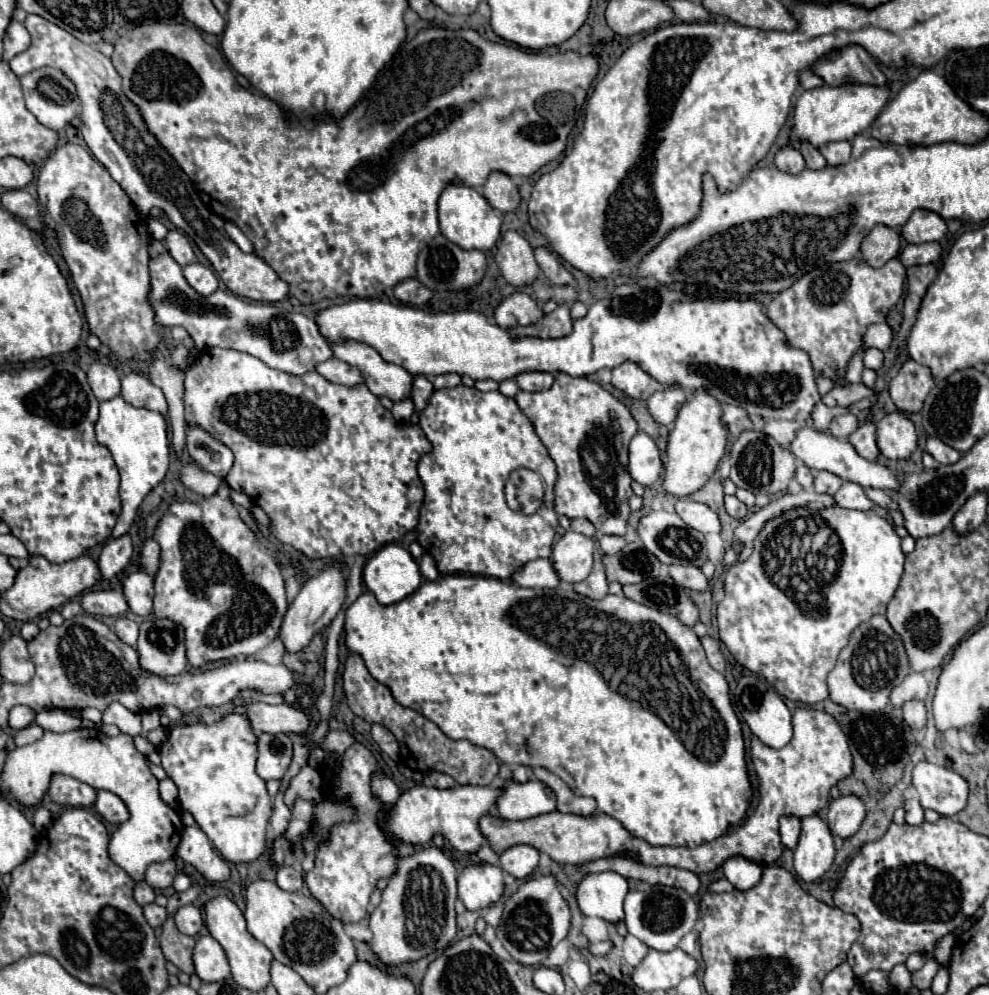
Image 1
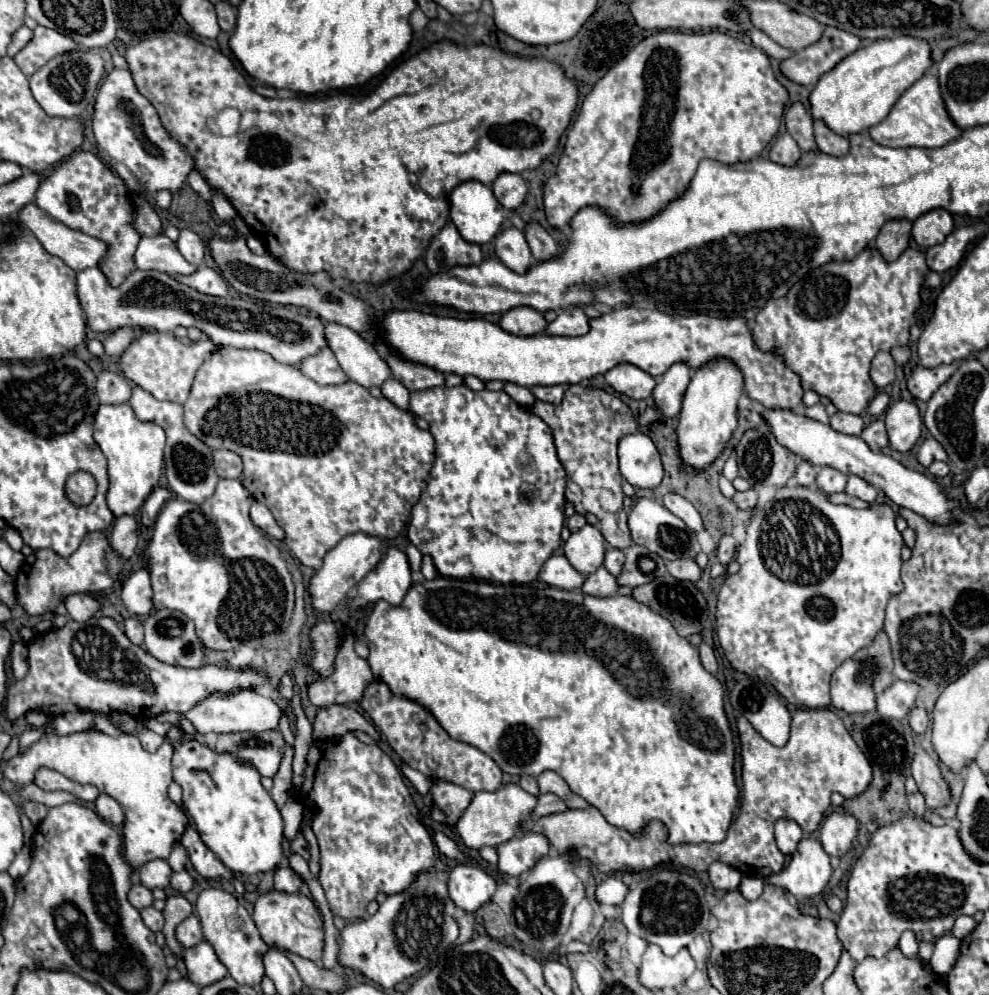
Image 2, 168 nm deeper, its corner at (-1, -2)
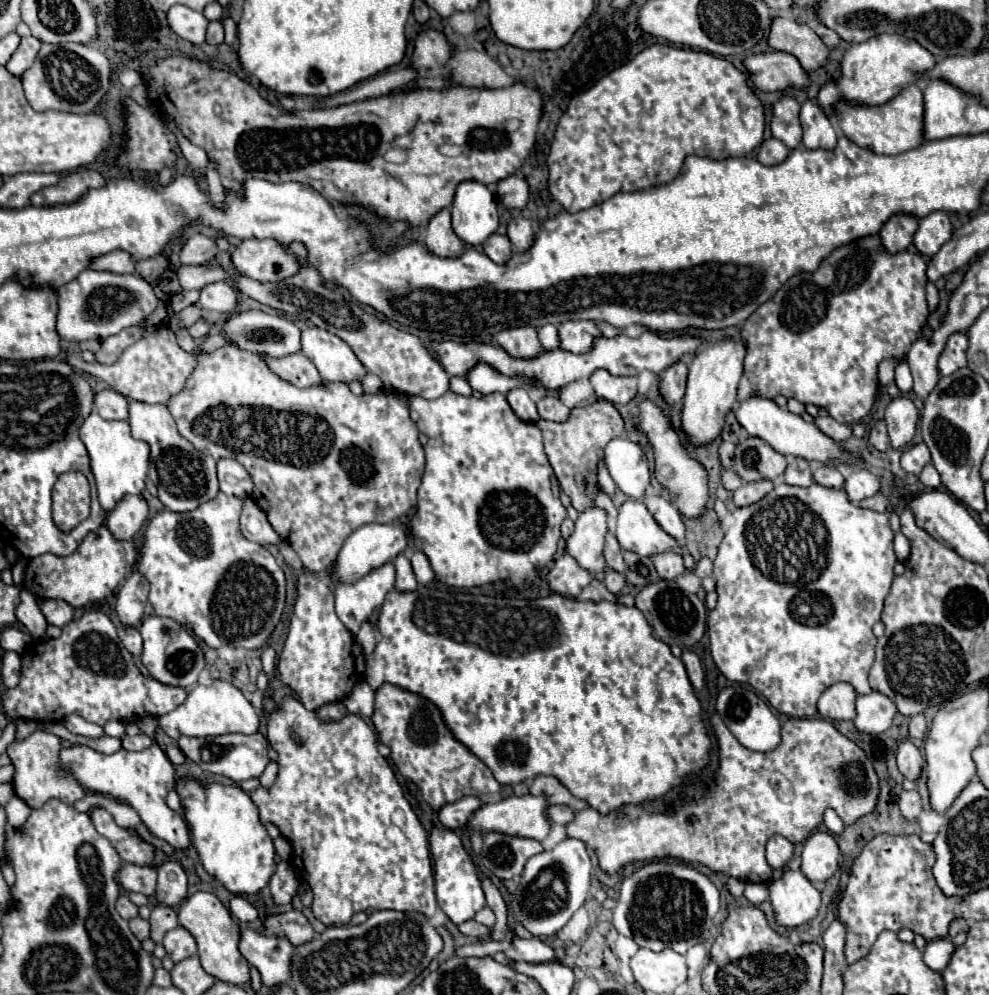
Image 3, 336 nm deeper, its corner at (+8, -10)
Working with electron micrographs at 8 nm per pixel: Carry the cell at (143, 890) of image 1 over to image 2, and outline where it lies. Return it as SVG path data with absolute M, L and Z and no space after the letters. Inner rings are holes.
M133 884L131 890L129 890L129 902L131 902L131 906L135 906L137 910L141 910L141 908L151 906L153 894L151 894L151 890L145 888L143 884Z

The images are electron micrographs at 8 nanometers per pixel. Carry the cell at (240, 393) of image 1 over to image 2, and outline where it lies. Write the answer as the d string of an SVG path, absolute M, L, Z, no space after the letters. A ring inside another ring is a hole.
M217 348L213 352L213 356L201 364L195 382L191 386L191 394L187 398L185 406L185 426L191 434L195 434L199 440L203 440L207 446L211 448L227 448L237 452L243 458L243 476L241 476L241 484L251 492L251 496L259 502L263 502L271 514L275 516L277 524L285 530L287 538L285 544L289 546L289 550L299 558L301 564L311 566L311 568L319 568L323 564L325 554L335 548L335 544L355 532L365 532L365 534L375 534L383 540L387 538L395 538L405 522L409 520L409 514L413 510L413 506L419 502L419 496L423 492L423 488L427 486L429 480L429 472L435 460L435 440L429 432L421 430L415 424L413 412L403 412L401 408L397 408L395 404L391 404L391 400L387 398L373 398L369 394L367 388L363 388L361 384L355 382L345 382L345 384L337 384L337 386L321 386L317 382L313 382L311 378L307 378L301 370L297 370L295 366L289 364L281 364L275 358L271 358L265 352L259 350L239 350L239 348Z

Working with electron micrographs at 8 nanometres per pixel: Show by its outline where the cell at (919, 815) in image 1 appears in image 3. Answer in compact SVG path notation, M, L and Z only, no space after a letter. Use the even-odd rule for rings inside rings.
M916 790L900 794L900 812L908 820L918 818L918 814L922 812L922 804L920 804L920 794Z

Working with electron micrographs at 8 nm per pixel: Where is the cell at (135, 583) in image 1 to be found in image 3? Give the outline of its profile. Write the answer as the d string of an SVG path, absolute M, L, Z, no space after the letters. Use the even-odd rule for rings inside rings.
M132 572L122 584L116 600L116 612L122 624L138 626L144 618L144 608L148 600L148 580L140 572Z

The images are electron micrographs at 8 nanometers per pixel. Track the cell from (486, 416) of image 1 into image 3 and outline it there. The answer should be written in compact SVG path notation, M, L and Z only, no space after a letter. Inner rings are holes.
M448 390L444 396L440 396L436 400L426 400L422 396L412 396L412 394L402 394L402 398L406 398L406 402L410 406L410 418L416 424L416 428L428 436L428 444L424 446L426 470L422 476L422 484L418 488L418 506L412 516L412 522L410 522L410 536L412 536L414 544L428 556L432 570L436 574L436 580L446 586L456 586L456 588L474 588L474 586L484 586L484 584L492 584L498 580L514 590L528 588L534 582L534 578L538 576L538 572L554 558L558 540L560 540L560 524L566 518L566 508L560 504L560 498L552 492L550 478L554 472L544 454L540 428L534 426L534 422L518 420L518 416L514 416L510 404L506 402L504 394L488 394L482 398L474 398L474 396L460 396L460 394L454 394Z

